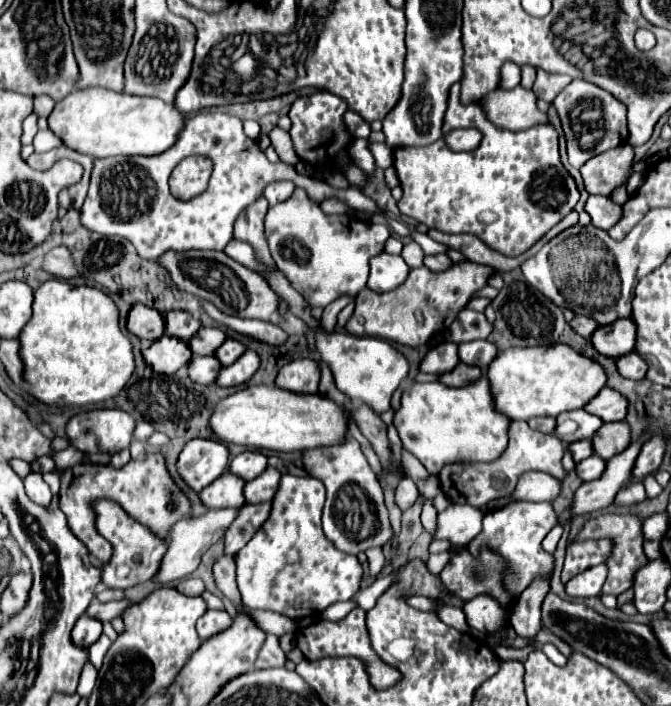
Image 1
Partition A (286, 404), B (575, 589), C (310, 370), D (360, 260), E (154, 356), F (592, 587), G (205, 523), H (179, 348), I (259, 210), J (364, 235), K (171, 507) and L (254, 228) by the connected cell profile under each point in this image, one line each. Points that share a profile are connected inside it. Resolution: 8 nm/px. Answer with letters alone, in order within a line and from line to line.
A
B F
C
D J
E H
G
I L
K

